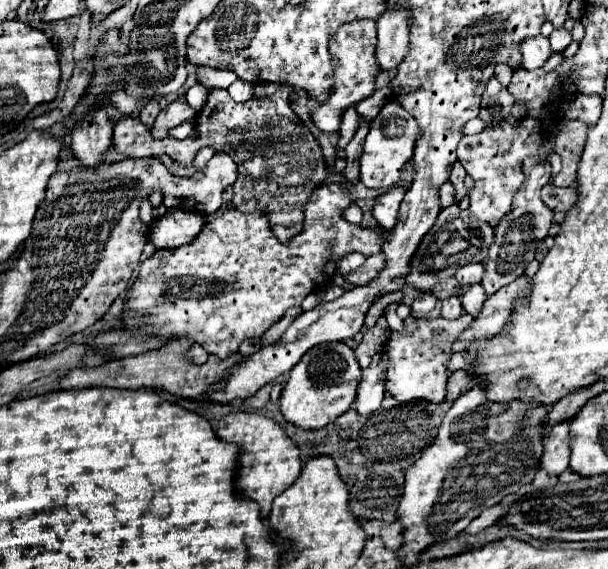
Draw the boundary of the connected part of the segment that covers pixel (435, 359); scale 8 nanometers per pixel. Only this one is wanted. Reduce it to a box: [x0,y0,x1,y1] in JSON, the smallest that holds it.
[385,314,473,404]

